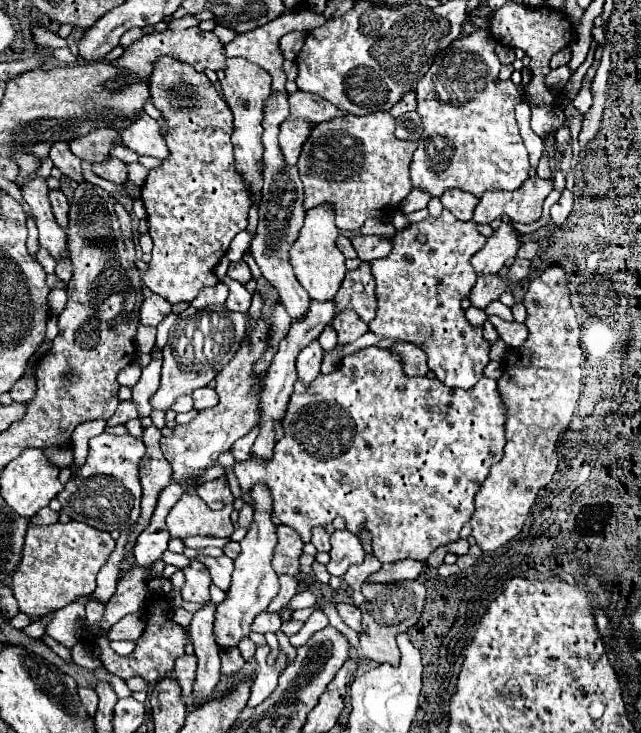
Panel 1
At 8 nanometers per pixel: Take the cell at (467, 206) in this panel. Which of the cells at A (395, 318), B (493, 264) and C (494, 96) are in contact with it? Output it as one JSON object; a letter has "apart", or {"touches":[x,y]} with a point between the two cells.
{"A":{"touches":[456,216]},"B":"apart","C":{"touches":[461,189]}}

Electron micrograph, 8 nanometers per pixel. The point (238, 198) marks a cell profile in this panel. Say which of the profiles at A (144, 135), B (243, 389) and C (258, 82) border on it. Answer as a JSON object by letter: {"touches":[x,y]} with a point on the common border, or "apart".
{"A":{"touches":[164,140]},"B":"apart","C":{"touches":[233,151]}}

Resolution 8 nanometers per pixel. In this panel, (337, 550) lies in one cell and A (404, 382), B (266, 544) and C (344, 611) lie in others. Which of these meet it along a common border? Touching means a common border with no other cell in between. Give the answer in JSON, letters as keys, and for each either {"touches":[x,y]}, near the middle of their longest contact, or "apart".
{"A":{"touches":[351,531]},"B":"apart","C":"apart"}

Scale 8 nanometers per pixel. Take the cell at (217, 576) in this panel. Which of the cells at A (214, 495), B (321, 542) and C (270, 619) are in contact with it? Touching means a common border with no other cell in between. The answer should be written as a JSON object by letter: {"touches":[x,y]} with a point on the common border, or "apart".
{"A":"apart","B":"apart","C":"apart"}

